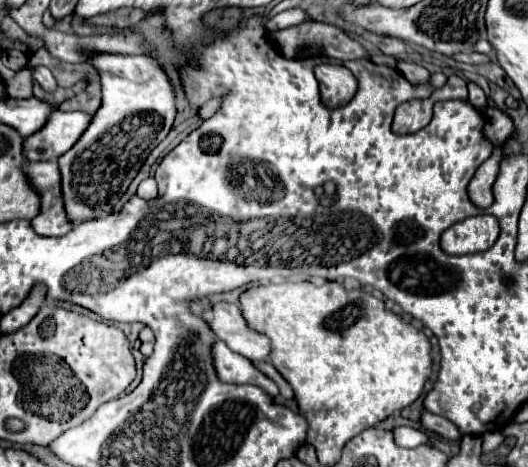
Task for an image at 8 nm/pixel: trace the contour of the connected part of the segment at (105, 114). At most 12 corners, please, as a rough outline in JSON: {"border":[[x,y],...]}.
{"border":[[90,53],[102,103],[58,157],[72,225],[114,211],[176,115],[150,57]]}

